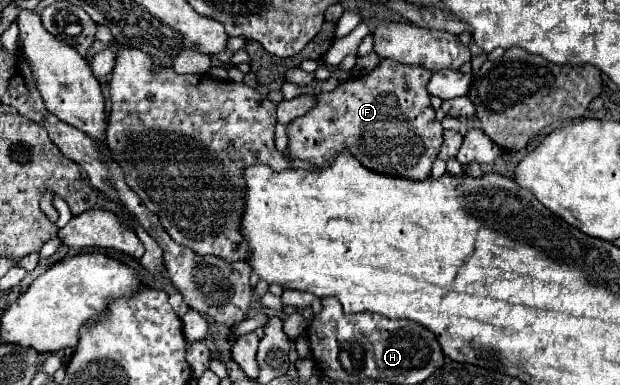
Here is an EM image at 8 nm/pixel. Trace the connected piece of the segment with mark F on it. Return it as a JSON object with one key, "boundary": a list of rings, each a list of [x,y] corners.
{"boundary":[[[384,58],[372,72],[350,78],[336,90],[320,94],[318,106],[312,112],[288,124],[290,158],[302,158],[316,164],[318,168],[326,168],[342,150],[348,150],[362,166],[372,172],[408,180],[426,180],[430,176],[434,160],[438,158],[444,130],[436,120],[434,108],[430,106],[430,96],[426,92],[430,76],[432,72],[424,66],[406,66],[396,62],[394,58]]]}

